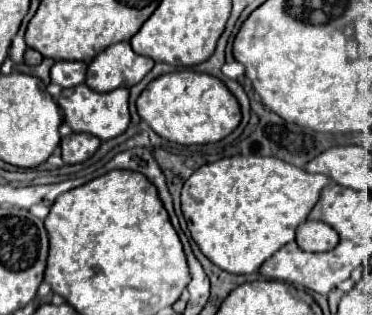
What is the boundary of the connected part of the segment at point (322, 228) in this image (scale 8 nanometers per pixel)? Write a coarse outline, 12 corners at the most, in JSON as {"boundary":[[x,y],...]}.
{"boundary":[[307,219],[297,227],[303,251],[331,251],[339,241],[335,229]]}

